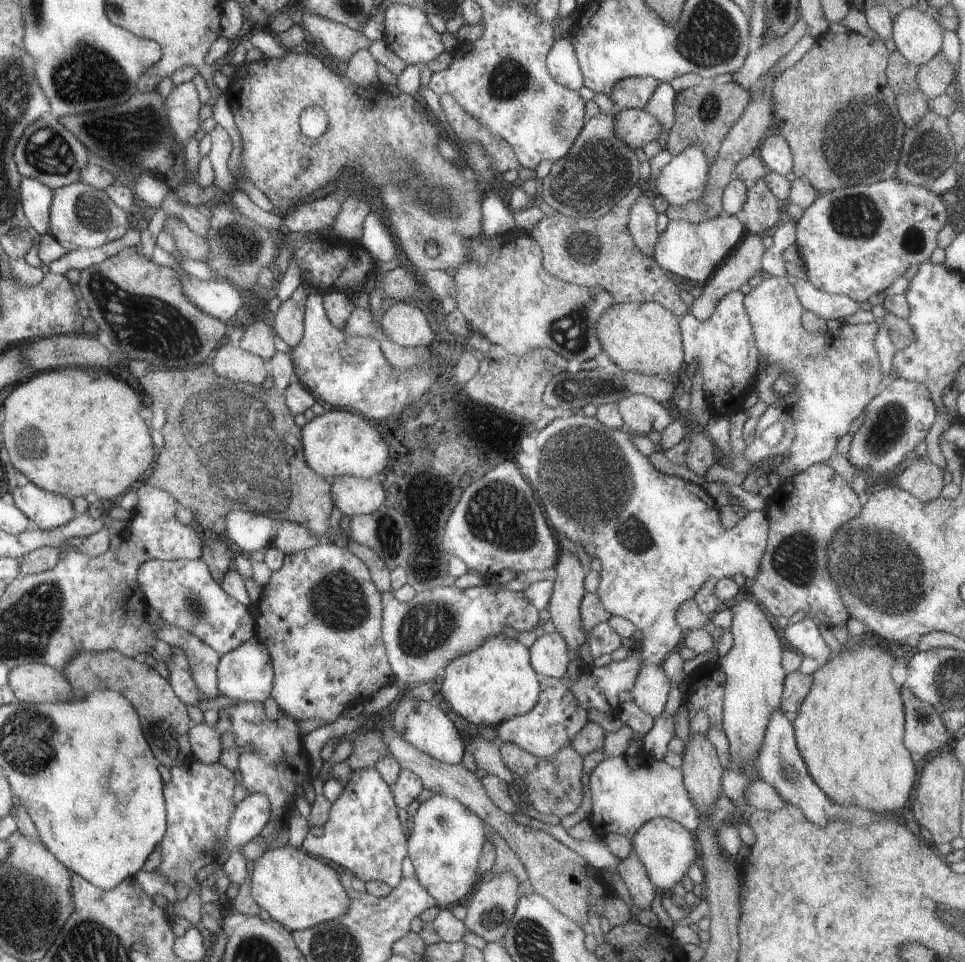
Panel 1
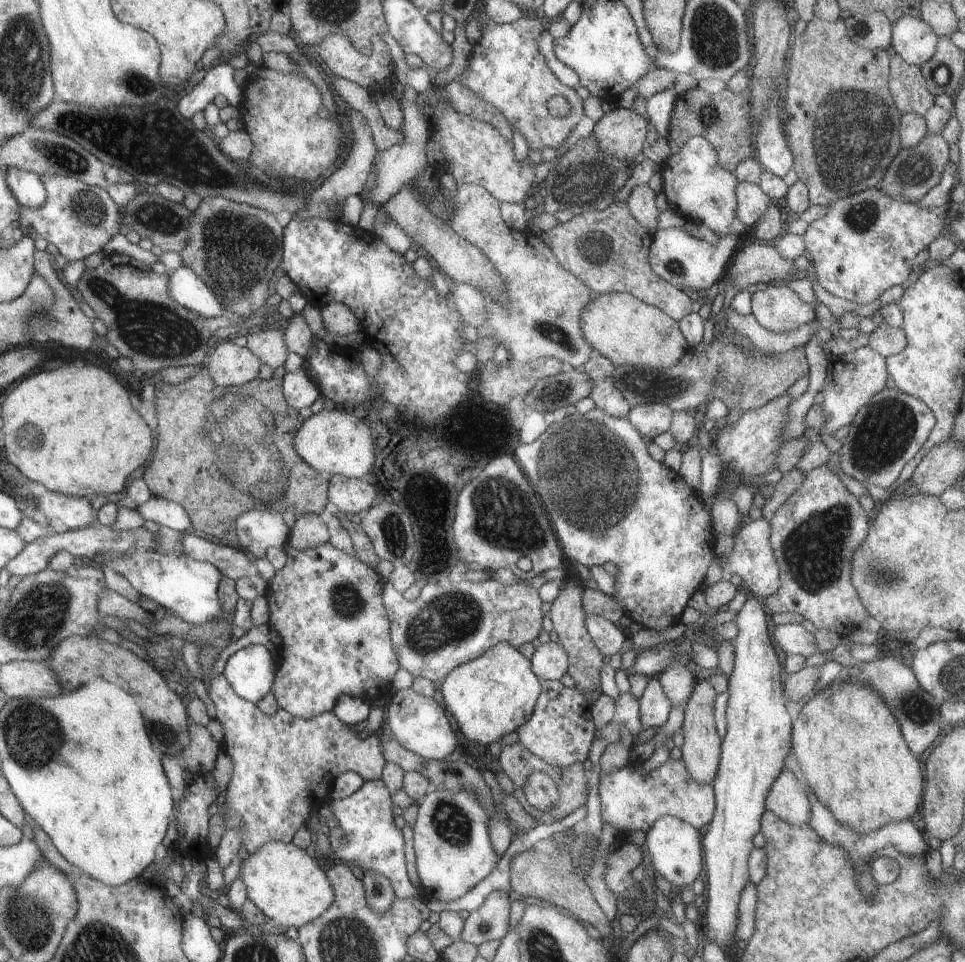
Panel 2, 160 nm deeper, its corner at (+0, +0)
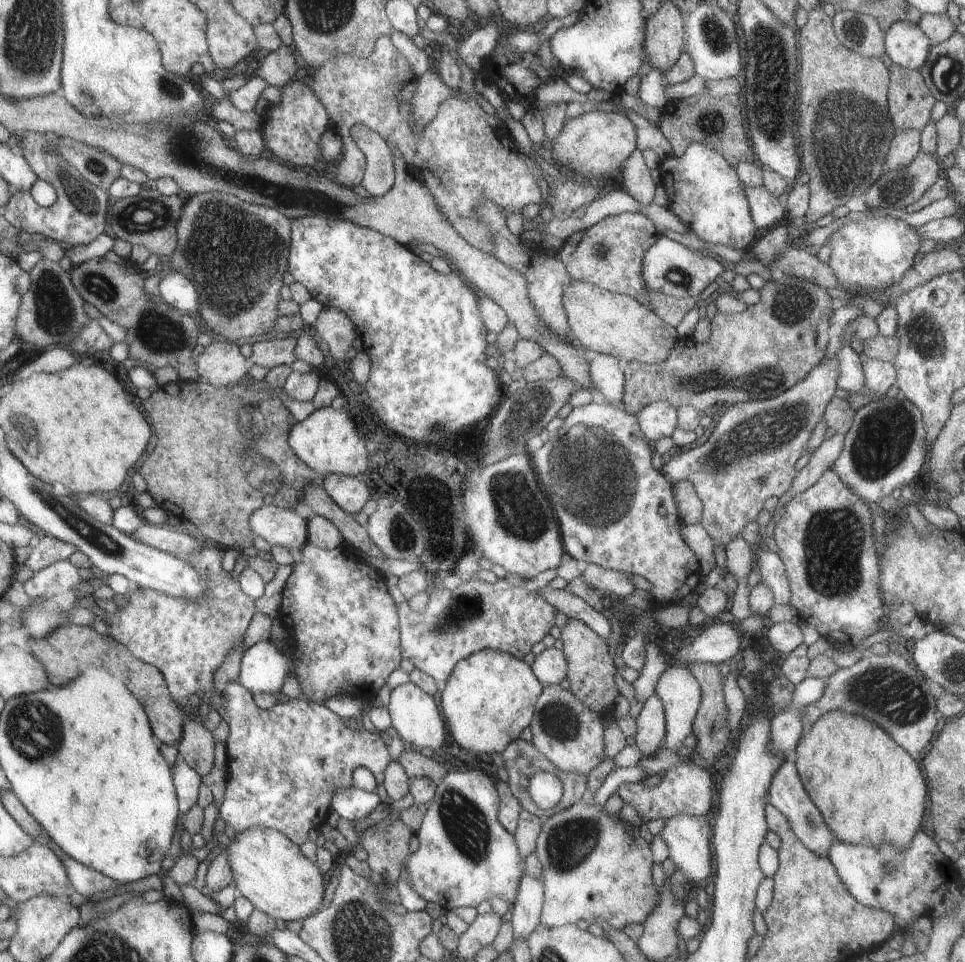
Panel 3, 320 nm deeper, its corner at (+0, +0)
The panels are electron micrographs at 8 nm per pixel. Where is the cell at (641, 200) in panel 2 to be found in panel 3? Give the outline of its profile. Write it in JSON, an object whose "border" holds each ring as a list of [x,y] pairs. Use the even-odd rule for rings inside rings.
{"border":[[[636,149],[623,163],[622,184],[639,203],[650,204],[655,197],[656,183],[650,173],[651,168],[645,163],[643,151]]]}

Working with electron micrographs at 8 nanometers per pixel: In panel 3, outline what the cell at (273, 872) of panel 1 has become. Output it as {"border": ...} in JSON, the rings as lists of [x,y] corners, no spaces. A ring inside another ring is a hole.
{"border":[[[253,826],[251,829],[235,834],[232,839],[224,838],[224,852],[231,863],[233,883],[244,898],[247,898],[256,909],[272,916],[274,920],[281,918],[284,921],[302,919],[318,908],[322,908],[324,896],[324,878],[320,870],[304,856],[300,856],[300,848],[285,834],[270,827]]]}

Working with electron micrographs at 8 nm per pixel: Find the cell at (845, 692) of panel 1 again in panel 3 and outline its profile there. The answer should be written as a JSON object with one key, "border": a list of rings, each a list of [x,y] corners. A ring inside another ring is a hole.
{"border":[[[834,710],[824,714],[808,732],[803,733],[795,754],[794,763],[800,780],[836,839],[869,847],[892,843],[902,851],[911,845],[924,822],[928,796],[925,775],[916,757],[896,746],[882,728],[870,724],[865,718]]]}

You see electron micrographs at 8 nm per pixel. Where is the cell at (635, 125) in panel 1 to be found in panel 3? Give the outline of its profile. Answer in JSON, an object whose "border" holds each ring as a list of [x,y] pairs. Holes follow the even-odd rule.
{"border":[[[593,110],[576,118],[566,116],[560,134],[551,143],[558,169],[604,184],[637,149],[636,127],[621,113]]]}

